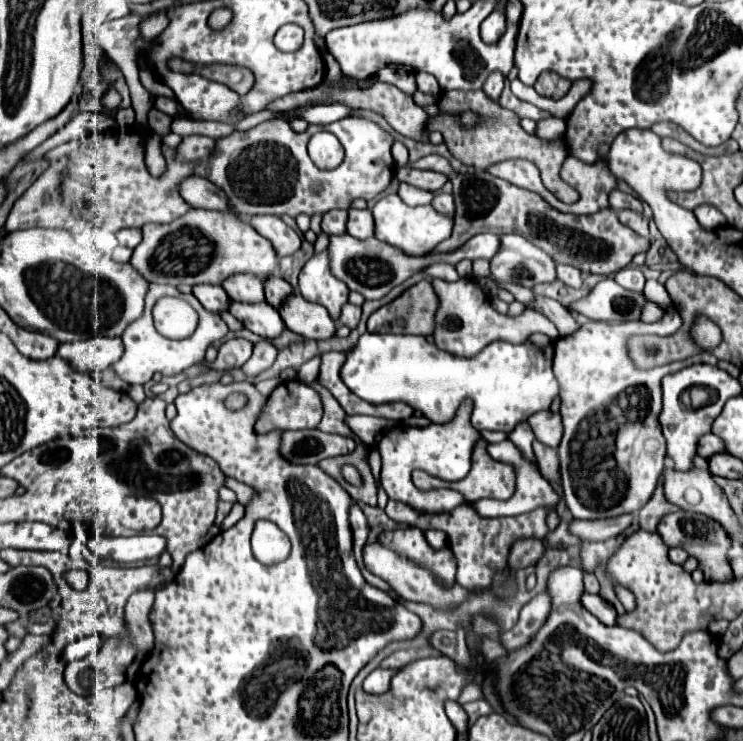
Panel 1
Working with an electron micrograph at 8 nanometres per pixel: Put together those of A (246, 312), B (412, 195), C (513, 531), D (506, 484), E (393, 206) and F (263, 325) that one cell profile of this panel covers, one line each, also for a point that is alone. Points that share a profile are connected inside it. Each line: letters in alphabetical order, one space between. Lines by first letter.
A F
B
C
D
E

